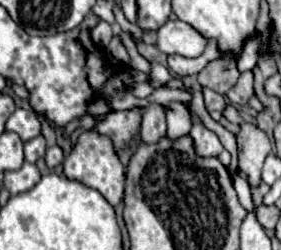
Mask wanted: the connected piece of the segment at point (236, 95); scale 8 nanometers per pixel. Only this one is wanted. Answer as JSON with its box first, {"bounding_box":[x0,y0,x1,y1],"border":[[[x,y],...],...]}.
{"bounding_box":[227,70,253,104],"border":[[[247,70],[239,76],[237,84],[227,92],[227,98],[233,104],[247,104],[247,100],[253,96],[253,72]]]}

